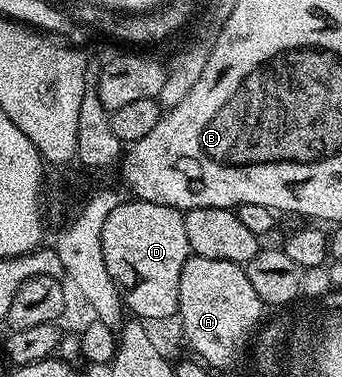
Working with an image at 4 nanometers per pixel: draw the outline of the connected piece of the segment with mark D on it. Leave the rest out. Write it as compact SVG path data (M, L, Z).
M141 200L119 201L112 212L108 212L108 220L104 220L102 247L104 248L104 264L108 264L108 276L118 285L125 309L130 310L135 319L157 320L172 317L178 313L178 297L180 296L180 272L184 272L184 264L191 257L188 235L184 232L183 211L174 210L164 204L152 204Z

